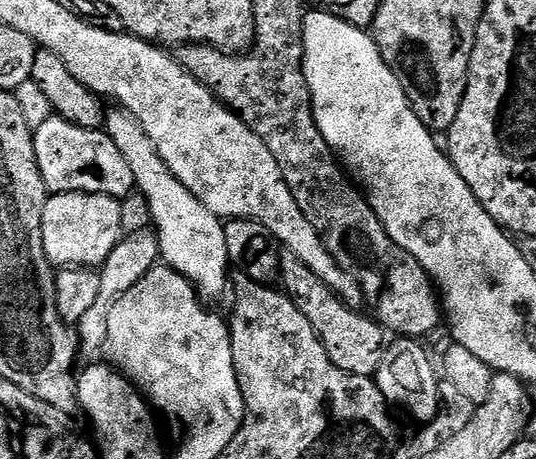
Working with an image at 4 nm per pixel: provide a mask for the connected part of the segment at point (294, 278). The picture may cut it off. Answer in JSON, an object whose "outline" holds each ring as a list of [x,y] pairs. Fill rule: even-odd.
{"outline":[[[288,250],[281,254],[281,271],[279,284],[285,295],[291,297],[297,309],[311,322],[317,332],[322,346],[325,347],[327,358],[339,369],[352,376],[372,377],[380,366],[382,352],[387,347],[386,329],[372,315],[360,316],[360,311],[348,308],[341,297],[334,294],[328,286],[317,277],[315,270],[307,266]]]}

